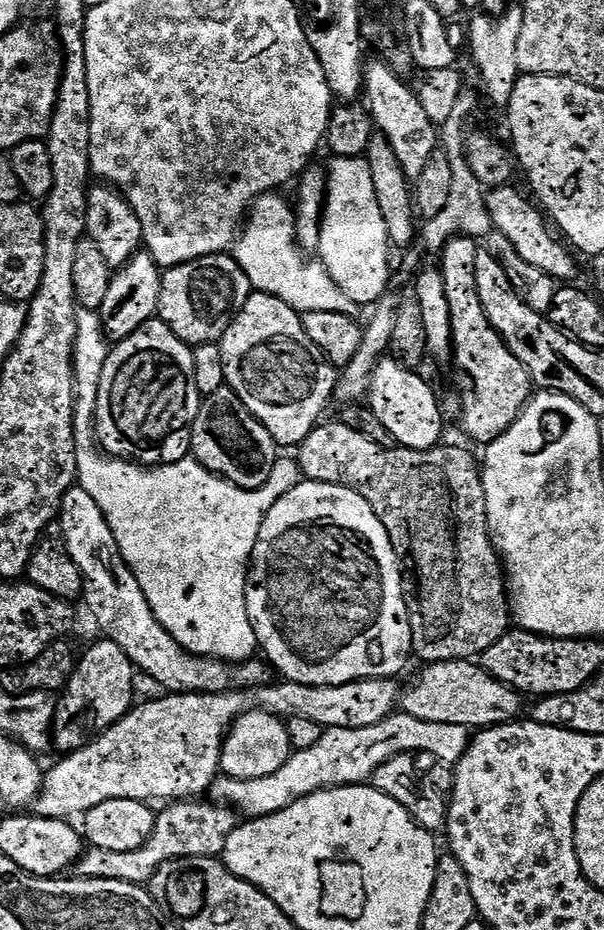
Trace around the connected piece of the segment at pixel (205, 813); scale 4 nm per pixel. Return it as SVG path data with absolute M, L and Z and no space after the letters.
M172 802L156 812L156 821L150 838L138 850L111 852L89 847L78 861L79 875L86 880L117 880L127 884L147 885L153 874L167 860L178 858L219 857L230 834L238 827L238 816L233 809L200 802Z

